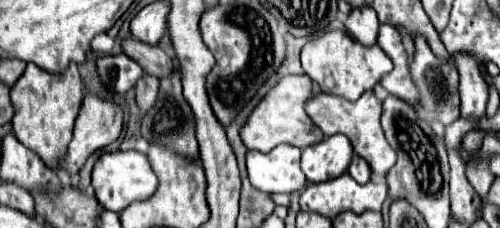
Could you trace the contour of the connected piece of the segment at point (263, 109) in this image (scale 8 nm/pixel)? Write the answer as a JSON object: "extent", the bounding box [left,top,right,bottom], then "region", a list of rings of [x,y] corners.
{"extent":[239,75,323,153],"region":[[[287,75],[287,77],[279,79],[277,85],[257,103],[257,107],[251,111],[245,125],[241,127],[239,135],[241,135],[241,141],[245,143],[245,147],[265,153],[281,143],[305,149],[309,145],[323,141],[323,133],[315,127],[315,123],[307,117],[307,113],[303,109],[305,101],[317,89],[319,87],[313,85],[313,81],[307,75]]]}

